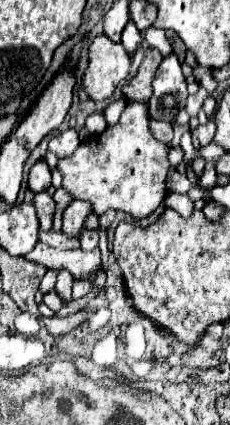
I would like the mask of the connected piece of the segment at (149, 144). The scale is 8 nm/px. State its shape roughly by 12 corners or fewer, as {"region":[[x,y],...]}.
{"region":[[147,106],[59,162],[61,188],[133,218],[165,198]]}

